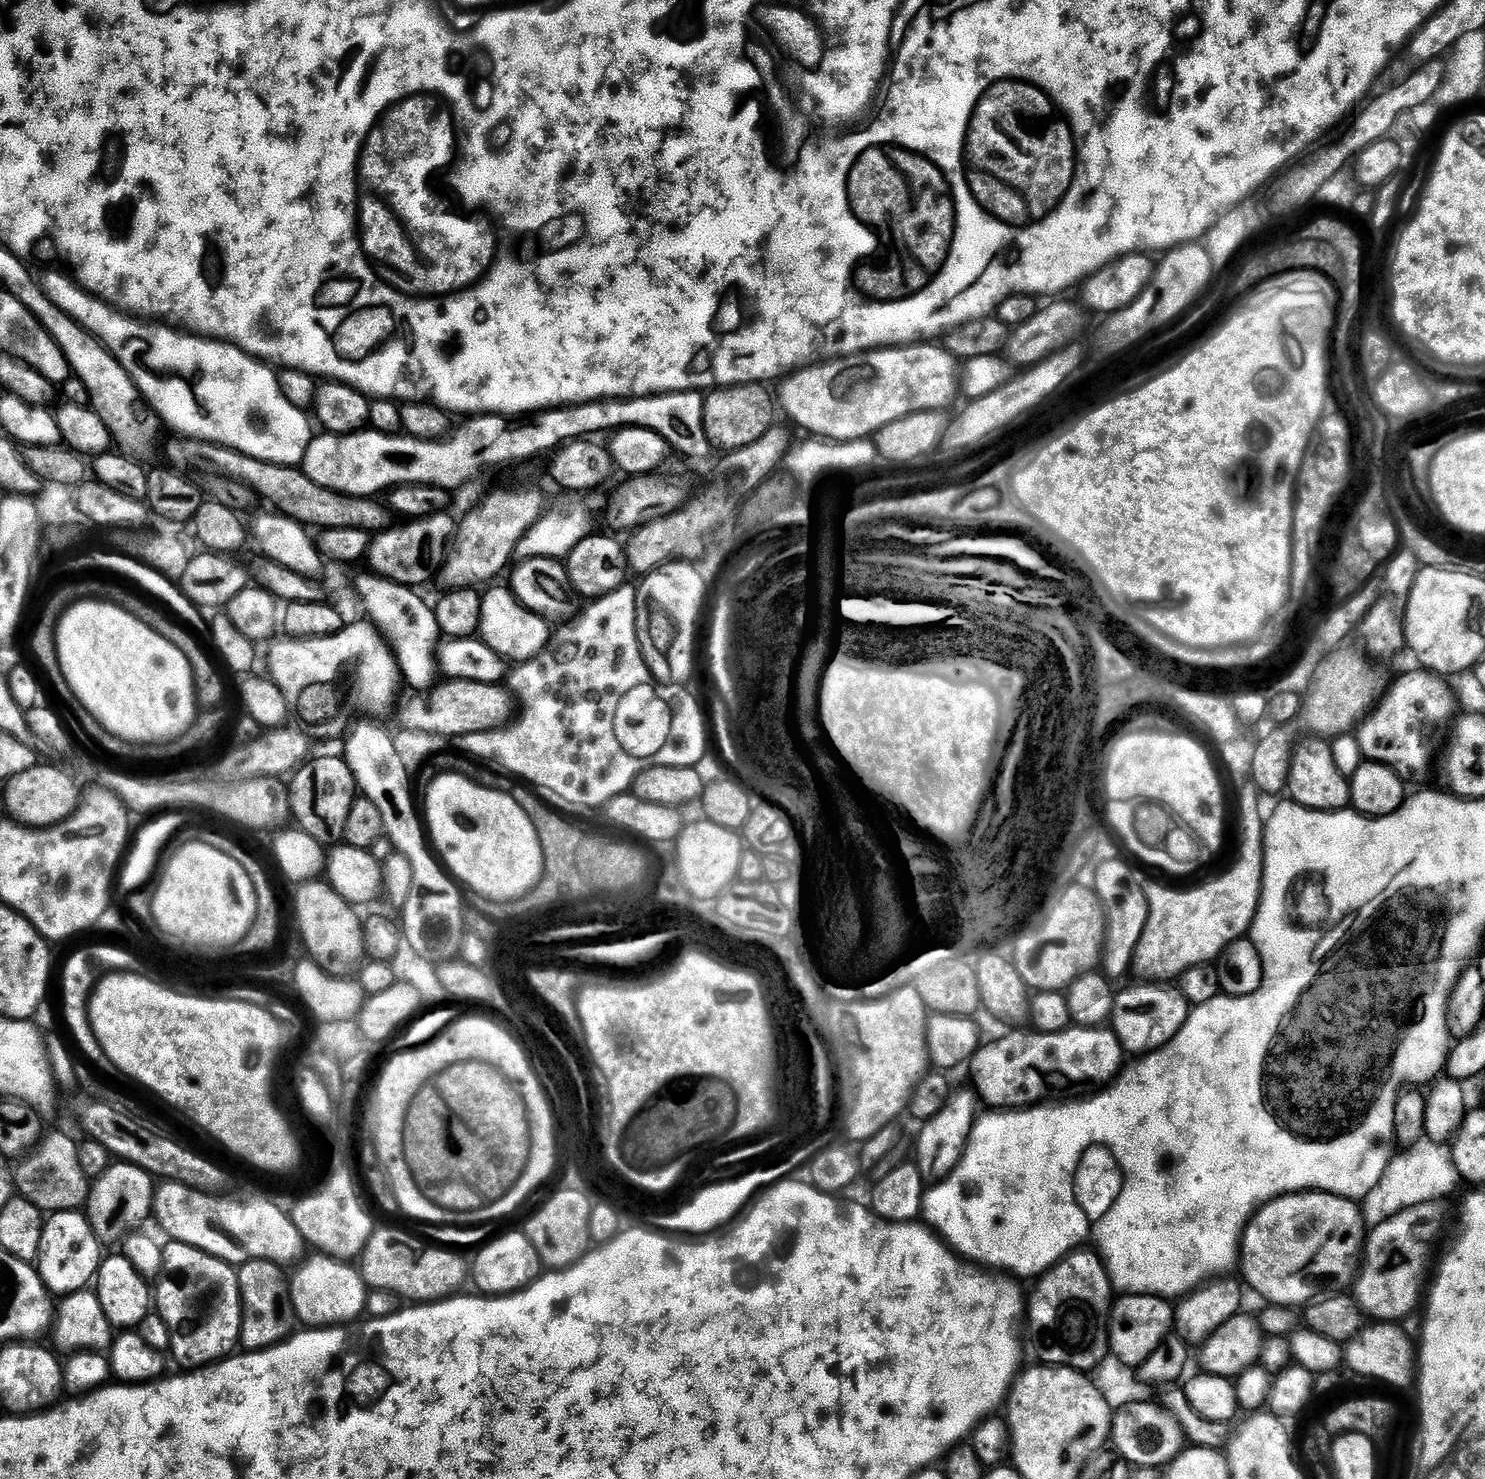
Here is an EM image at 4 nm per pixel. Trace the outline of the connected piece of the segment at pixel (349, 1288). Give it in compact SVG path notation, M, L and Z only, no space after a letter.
M313 1255L293 1276L291 1273L291 1311L295 1315L297 1312L308 1326L340 1326L355 1321L355 1316L365 1311L366 1285L363 1276L351 1263L328 1255Z

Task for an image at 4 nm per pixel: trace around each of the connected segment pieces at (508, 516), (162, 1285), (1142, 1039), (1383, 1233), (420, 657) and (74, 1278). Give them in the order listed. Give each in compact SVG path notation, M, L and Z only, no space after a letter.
M530 486L528 488L500 488L485 498L484 504L480 504L458 526L458 537L454 547L445 559L442 569L442 577L456 586L480 586L483 580L492 580L504 567L509 567L508 559L512 560L516 555L516 547L522 537L539 521L545 513L544 496L540 489Z
M165 1243L160 1272L154 1284L154 1308L170 1330L170 1356L178 1363L185 1364L185 1369L195 1370L215 1364L237 1351L242 1326L240 1287L236 1268L219 1256L211 1256L189 1244Z
M1144 987L1148 988L1128 988L1125 992L1117 991L1114 996L1110 1027L1128 1054L1147 1054L1165 1048L1188 1020L1190 1005L1179 987Z
M1435 1203L1431 1204L1423 1204L1422 1206L1418 1206L1417 1208L1408 1208L1402 1214L1398 1214L1394 1218L1390 1218L1386 1222L1382 1222L1381 1224L1375 1225L1367 1233L1366 1236L1366 1243L1364 1245L1364 1250L1362 1253L1362 1263L1358 1269L1358 1275L1354 1281L1354 1289L1356 1288L1356 1292L1354 1292L1354 1299L1358 1303L1361 1309L1371 1318L1373 1321L1376 1322L1400 1322L1400 1319L1403 1316L1408 1316L1411 1314L1412 1311L1416 1308L1416 1303L1421 1303L1422 1300L1422 1292L1420 1296L1420 1287L1424 1284L1424 1275L1428 1272L1428 1243L1432 1240L1432 1223L1436 1220L1436 1208L1437 1205Z
M372 572L358 575L354 580L354 592L364 606L365 615L378 627L380 634L389 644L401 677L414 688L424 692L431 689L438 676L436 647L440 638L435 609L422 600L419 591L409 585L394 583Z
M55 1211L45 1219L42 1230L40 1253L36 1256L34 1267L39 1273L41 1282L49 1293L63 1298L72 1292L85 1291L95 1281L96 1271L100 1269L102 1251L100 1252L100 1240L97 1229L92 1227L91 1220L83 1211Z

